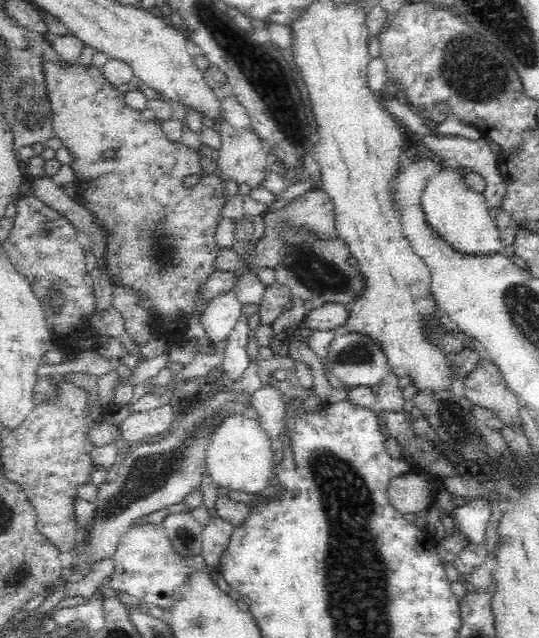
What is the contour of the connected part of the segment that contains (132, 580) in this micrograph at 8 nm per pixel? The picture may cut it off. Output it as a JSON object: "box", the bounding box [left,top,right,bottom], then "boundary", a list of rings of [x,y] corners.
{"box":[109,524,214,611],"boundary":[[[151,524],[132,526],[119,540],[113,557],[115,566],[109,578],[109,587],[115,591],[121,590],[131,594],[145,607],[159,606],[165,611],[169,611],[170,605],[174,604],[175,589],[185,585],[187,577],[194,570],[211,576],[211,579],[214,576],[213,567],[209,570],[209,565],[201,554],[182,558],[172,547],[162,526]]]}

